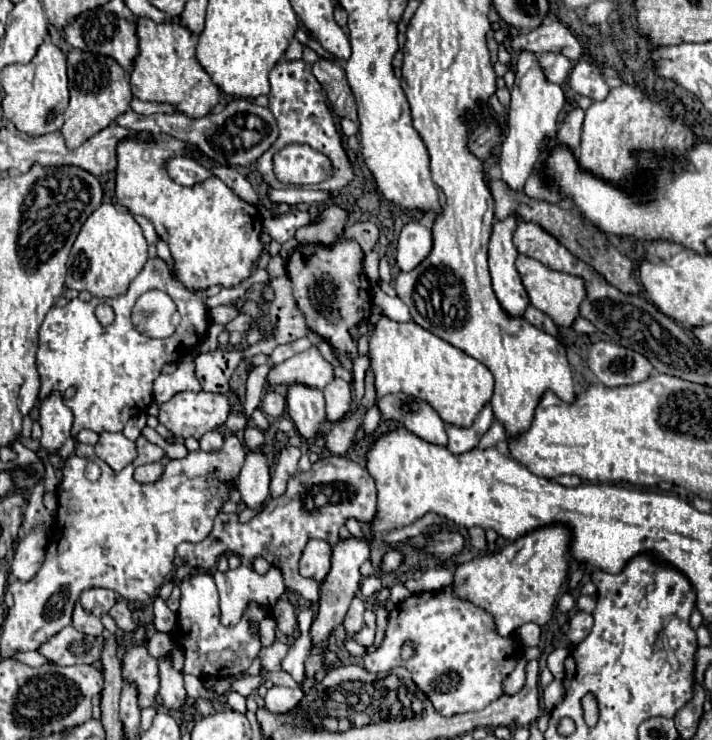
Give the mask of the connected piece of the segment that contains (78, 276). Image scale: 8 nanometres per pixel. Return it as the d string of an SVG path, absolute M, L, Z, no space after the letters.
M102 203L82 225L66 263L66 287L90 291L94 297L116 297L124 293L130 281L142 271L148 259L148 243L140 225L130 213L120 211L110 203Z

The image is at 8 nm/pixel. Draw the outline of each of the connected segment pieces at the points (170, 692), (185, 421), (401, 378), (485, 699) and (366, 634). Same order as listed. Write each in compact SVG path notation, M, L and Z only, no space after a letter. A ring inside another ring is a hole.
M166 653L164 657L158 659L158 669L160 669L160 699L164 703L166 709L176 711L182 709L184 699L186 699L186 691L184 691L184 681L182 681L182 673L178 673L172 667L172 655Z
M176 393L170 401L160 405L158 421L166 425L178 437L196 437L224 425L230 411L230 403L220 393Z
M386 315L380 317L370 339L370 367L376 373L376 402L366 412L362 423L366 435L373 435L381 420L377 401L390 393L408 393L424 399L446 423L462 429L474 423L494 393L494 377L486 365L422 329L420 325L412 321L398 323Z
M446 587L434 593L418 593L398 603L388 615L388 629L382 645L374 653L364 656L364 668L371 673L382 674L387 671L387 665L406 667L412 673L412 679L418 685L418 689L422 689L422 693L426 693L426 697L432 701L434 709L438 709L438 713L442 713L444 717L452 717L458 713L480 711L490 701L498 699L502 695L502 681L514 669L516 661L520 659L520 653L522 647L514 637L504 639L494 631L492 617L486 611L472 605L470 601L454 597L452 587ZM406 639L416 643L416 655L408 661L400 657L400 645Z
M368 607L364 613L364 625L358 633L354 633L354 641L358 641L364 647L370 647L374 643L374 631L376 631L376 623L374 623L374 611Z

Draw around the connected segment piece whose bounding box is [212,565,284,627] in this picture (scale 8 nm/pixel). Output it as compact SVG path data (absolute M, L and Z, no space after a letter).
M240 565L238 569L228 569L226 573L220 573L216 571L214 575L214 581L216 581L216 587L220 591L220 621L222 625L226 627L234 627L238 621L240 621L240 615L244 613L246 605L250 601L256 601L260 605L266 605L266 607L272 607L274 605L274 599L278 599L282 593L284 593L284 583L282 583L282 573L272 567L266 575L258 575L254 569L246 567L246 565Z

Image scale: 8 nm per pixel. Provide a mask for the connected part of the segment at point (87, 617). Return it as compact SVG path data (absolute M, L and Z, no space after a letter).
M76 603L76 609L74 609L74 617L72 617L72 625L86 633L86 635L92 635L92 637L100 637L104 633L104 625L100 621L100 617L94 617L90 613L86 613L80 603Z

